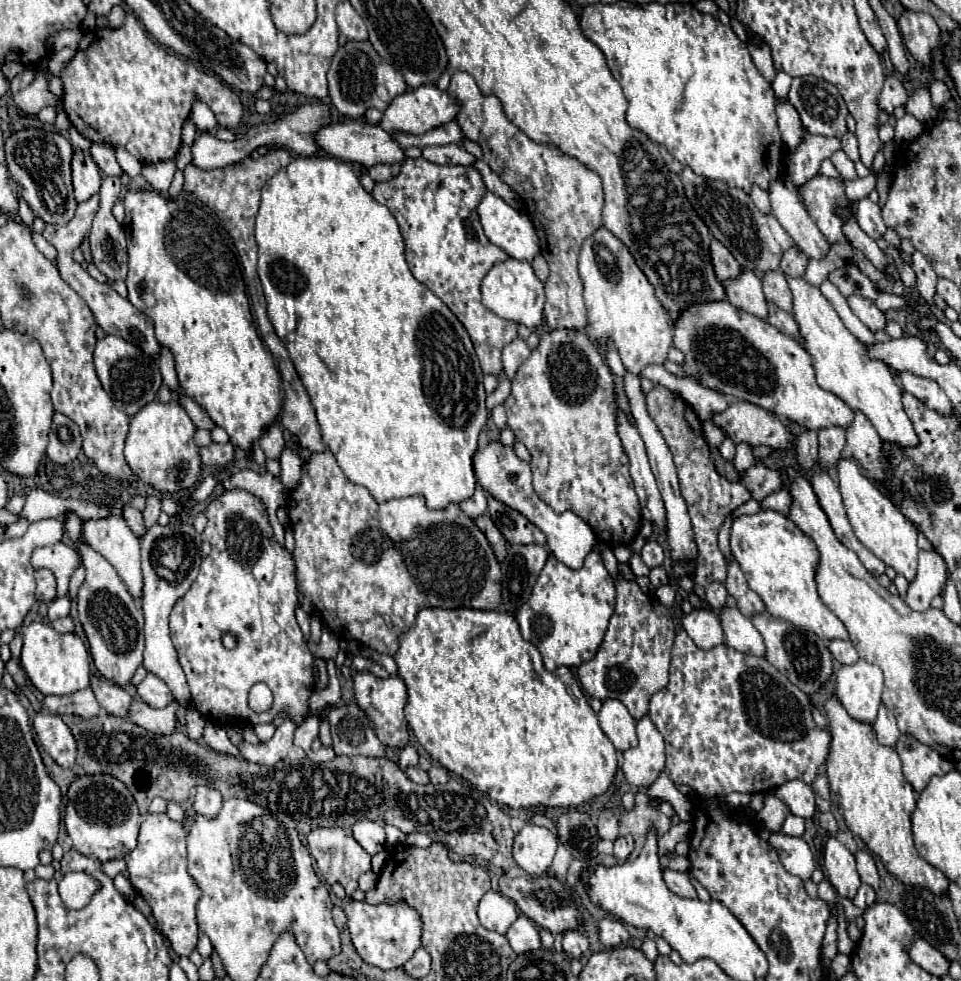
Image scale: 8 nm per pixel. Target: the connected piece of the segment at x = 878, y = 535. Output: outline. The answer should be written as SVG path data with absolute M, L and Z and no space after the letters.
M838 459L838 479L840 479L840 493L844 497L844 507L848 519L854 527L858 541L870 549L876 557L880 557L886 565L894 567L896 573L902 573L908 581L914 579L916 565L918 565L918 529L916 525L904 517L900 507L892 501L892 497L876 487L858 467L854 459Z

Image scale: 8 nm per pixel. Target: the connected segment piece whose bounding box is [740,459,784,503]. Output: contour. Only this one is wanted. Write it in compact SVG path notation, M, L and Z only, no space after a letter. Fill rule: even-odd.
M760 459L742 473L740 481L758 503L762 503L766 495L784 489L784 473L780 469L768 469Z

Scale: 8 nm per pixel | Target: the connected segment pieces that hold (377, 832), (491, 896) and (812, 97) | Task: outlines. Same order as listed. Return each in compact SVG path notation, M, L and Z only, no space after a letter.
M360 821L358 825L354 825L354 839L370 855L376 855L378 851L382 851L386 847L384 827L376 821Z
M488 891L480 905L478 905L478 917L480 923L496 933L506 933L506 929L516 921L518 911L516 911L516 903L504 895L500 895L498 891Z
M812 75L810 77L796 77L792 81L788 101L794 105L794 109L800 115L802 125L810 133L824 135L824 137L838 137L838 139L846 133L848 109L846 109L846 103L844 103L840 91L832 83L828 83L824 79L818 79L818 77L812 77Z

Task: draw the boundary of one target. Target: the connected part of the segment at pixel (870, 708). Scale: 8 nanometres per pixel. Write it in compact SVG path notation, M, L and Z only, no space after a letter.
M858 661L856 665L842 665L836 673L836 697L846 709L850 717L862 723L874 723L880 707L880 695L882 695L882 671L876 665L870 665L866 661Z

